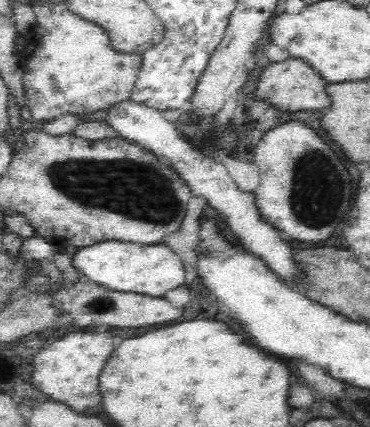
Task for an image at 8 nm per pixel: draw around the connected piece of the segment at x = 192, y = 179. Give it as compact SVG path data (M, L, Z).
M128 100L111 106L104 121L122 139L131 144L137 143L158 157L163 157L162 160L172 165L181 178L189 184L193 197L205 198L211 207L219 211L242 247L263 258L269 268L281 276L284 283L291 283L296 274L292 263L293 248L279 236L275 228L260 218L254 195L241 193L237 189L223 160L212 159L209 155L199 152L199 148L195 148L179 135L178 126L163 118L161 112L155 108Z

